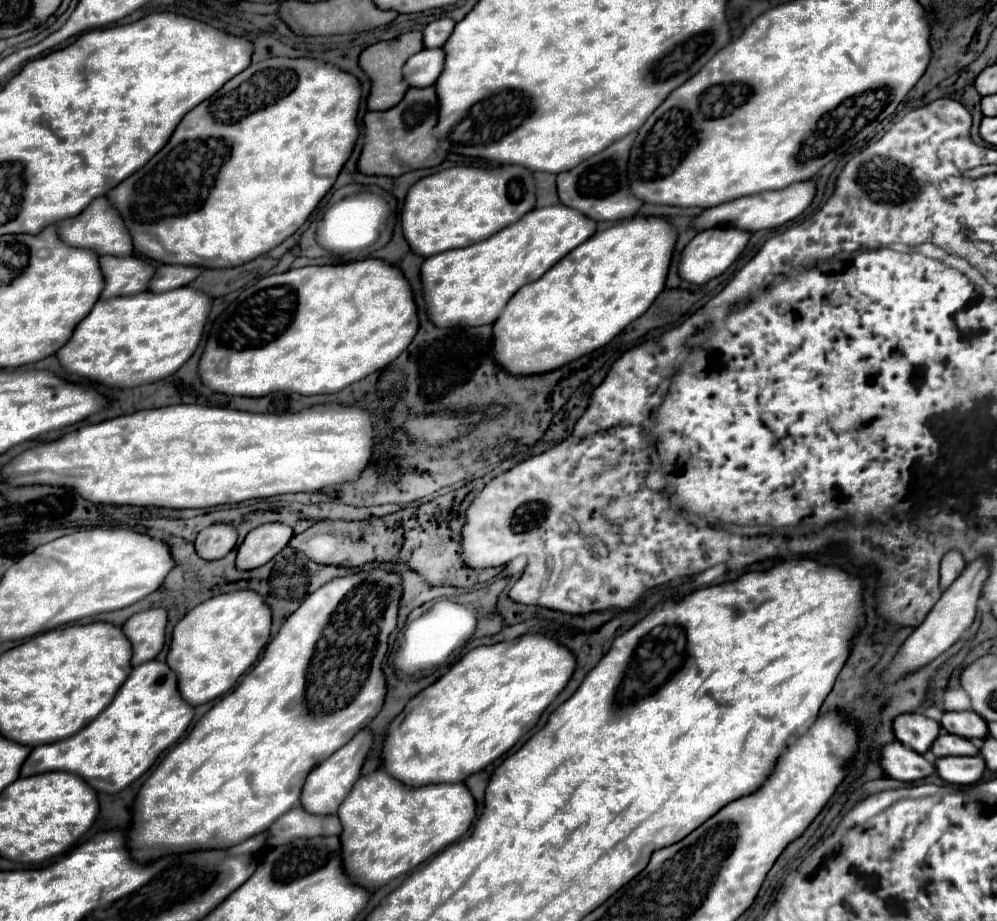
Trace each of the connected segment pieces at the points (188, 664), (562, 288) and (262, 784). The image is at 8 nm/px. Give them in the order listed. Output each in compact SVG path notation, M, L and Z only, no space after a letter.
M237 590L209 598L195 606L173 630L167 664L177 672L179 692L193 706L229 692L237 678L259 658L271 634L271 610L253 590Z
M633 216L631 220L593 234L587 242L571 250L549 272L545 272L545 276L527 284L517 292L517 296L513 296L495 322L497 352L493 352L493 356L497 356L497 362L505 364L511 374L541 374L609 344L625 326L645 314L653 300L663 292L675 242L677 228L655 216Z
M387 568L339 576L309 594L283 622L259 664L193 726L189 736L165 756L143 784L129 830L131 856L135 860L153 860L161 852L229 848L265 832L277 816L295 808L307 774L379 714L387 694L383 660L389 648L389 634L397 628L401 596L403 578Z

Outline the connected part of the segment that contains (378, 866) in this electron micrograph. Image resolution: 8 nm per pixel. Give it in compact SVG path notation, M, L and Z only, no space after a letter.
M377 768L355 782L337 812L343 824L341 842L347 874L367 888L381 888L461 838L473 822L473 812L475 800L463 782L409 788Z

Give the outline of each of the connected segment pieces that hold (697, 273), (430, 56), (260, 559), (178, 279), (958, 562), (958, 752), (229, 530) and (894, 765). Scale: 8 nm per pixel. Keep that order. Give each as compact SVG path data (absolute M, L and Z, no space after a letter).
M715 226L715 228L707 228L707 230L699 232L681 252L679 276L683 280L695 282L695 284L705 284L711 278L717 278L741 256L749 238L751 238L751 232L741 230L741 228L733 228L733 226Z
M425 48L411 56L403 68L405 80L409 80L411 86L423 88L429 84L435 84L441 76L445 66L445 50L443 48Z
M269 522L253 528L237 552L237 568L257 568L267 564L293 538L293 528L283 522Z
M161 264L157 268L157 274L153 276L153 286L149 286L151 292L165 292L173 290L185 284L191 284L199 276L199 266L181 266L181 264Z
M949 550L941 560L941 588L943 590L949 588L963 568L965 568L963 554L959 550Z
M941 734L931 748L931 754L935 758L943 758L943 756L977 756L979 748L961 738L961 736L953 736L953 734Z
M217 522L197 534L195 550L205 560L217 560L217 558L223 558L229 550L233 550L235 544L237 544L235 526L227 522Z
M893 742L883 748L881 764L889 778L895 778L901 782L917 782L935 774L933 762L929 762L923 754L913 752L911 748L905 748L901 742Z

